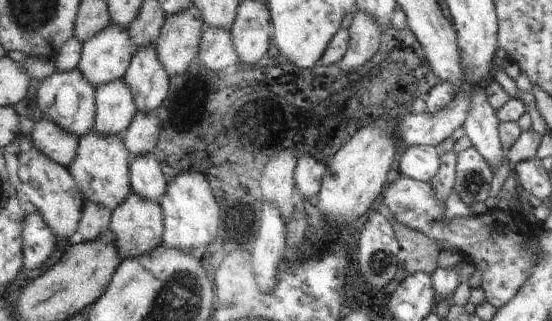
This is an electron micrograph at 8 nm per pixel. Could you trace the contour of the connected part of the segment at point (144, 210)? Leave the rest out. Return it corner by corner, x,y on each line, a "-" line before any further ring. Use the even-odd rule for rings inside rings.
135,191
122,205
112,212
110,231
117,238
118,253
122,260
142,257
155,252
162,245
166,231
162,207
150,199
141,198

